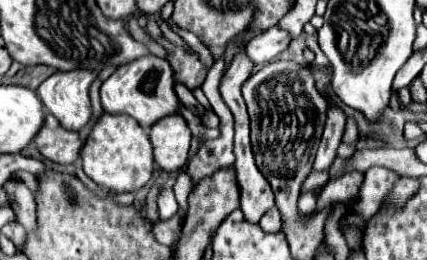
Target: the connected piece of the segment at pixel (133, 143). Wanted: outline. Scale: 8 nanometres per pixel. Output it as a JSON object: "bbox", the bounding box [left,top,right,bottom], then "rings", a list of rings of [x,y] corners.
{"bbox":[80,114,154,194],"rings":[[[102,114],[94,124],[92,132],[88,134],[84,148],[80,150],[80,158],[86,176],[92,178],[98,186],[116,194],[134,192],[142,188],[150,180],[154,170],[152,144],[148,132],[130,116]]]}

